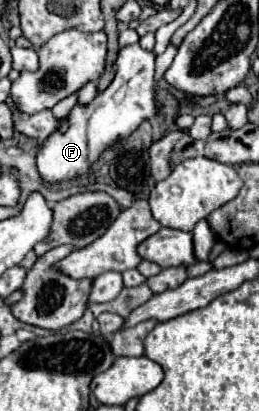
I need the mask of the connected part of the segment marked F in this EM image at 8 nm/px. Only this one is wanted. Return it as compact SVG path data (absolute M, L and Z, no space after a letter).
M131 44L119 50L117 74L107 90L99 92L89 104L75 104L65 118L67 130L53 132L39 148L35 166L43 182L55 186L63 180L75 180L89 172L89 168L99 160L99 156L113 146L119 146L133 134L141 122L151 120L157 114L155 102L155 58L153 52L143 50L139 44Z

